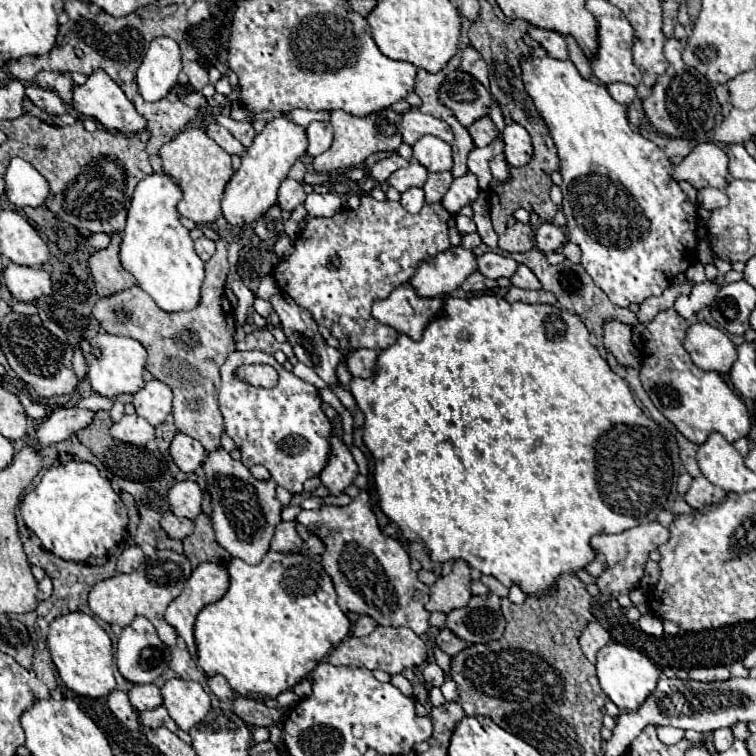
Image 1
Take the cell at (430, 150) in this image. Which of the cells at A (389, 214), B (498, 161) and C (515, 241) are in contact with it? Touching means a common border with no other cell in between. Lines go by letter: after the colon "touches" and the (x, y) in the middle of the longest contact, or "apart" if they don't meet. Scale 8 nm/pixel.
A: apart
B: apart
C: apart

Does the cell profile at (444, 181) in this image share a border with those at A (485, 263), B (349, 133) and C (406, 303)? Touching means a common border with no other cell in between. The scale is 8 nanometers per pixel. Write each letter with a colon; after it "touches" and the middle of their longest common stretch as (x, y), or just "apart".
A: apart
B: apart
C: apart

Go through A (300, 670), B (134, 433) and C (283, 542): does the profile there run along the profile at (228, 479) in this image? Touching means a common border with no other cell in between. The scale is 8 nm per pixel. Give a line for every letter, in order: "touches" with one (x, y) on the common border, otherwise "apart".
A: touches (249, 562)
B: apart
C: touches (273, 534)

